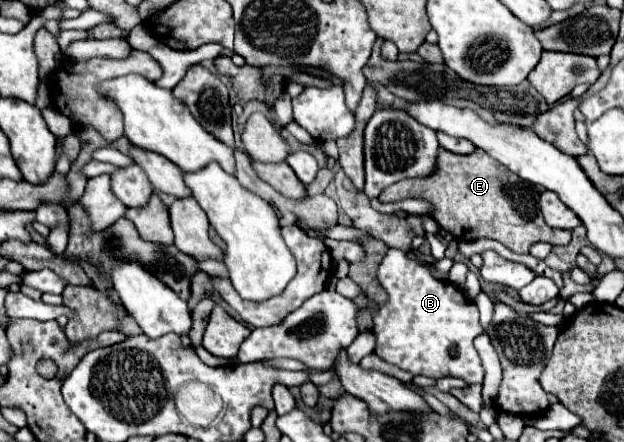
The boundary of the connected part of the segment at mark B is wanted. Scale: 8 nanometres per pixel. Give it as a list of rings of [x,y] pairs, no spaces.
[[[389,249],[377,269],[379,285],[387,291],[387,301],[377,305],[365,293],[355,297],[357,309],[371,309],[375,349],[383,361],[425,377],[461,377],[469,385],[483,383],[485,371],[473,339],[481,335],[479,311],[467,293],[449,281],[435,279],[427,267],[399,249]]]

